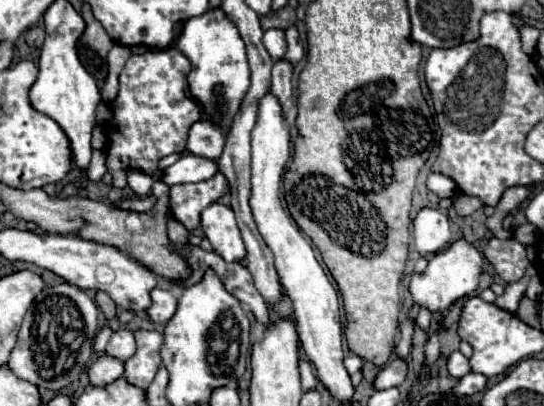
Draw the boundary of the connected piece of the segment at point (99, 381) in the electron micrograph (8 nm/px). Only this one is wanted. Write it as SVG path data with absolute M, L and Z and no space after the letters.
M102 354L90 368L88 368L88 378L92 386L108 386L114 380L124 376L124 364L116 358L108 358Z

